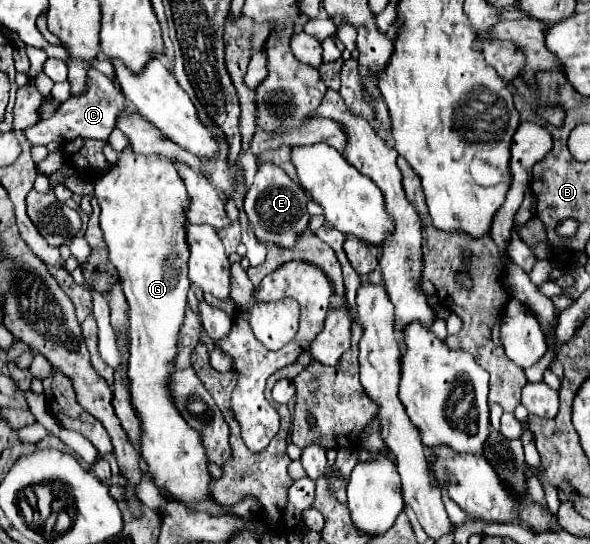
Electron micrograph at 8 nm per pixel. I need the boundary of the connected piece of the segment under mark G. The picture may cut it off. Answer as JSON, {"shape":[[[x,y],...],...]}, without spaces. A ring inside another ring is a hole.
{"shape":[[[125,148],[119,156],[117,166],[95,182],[95,198],[101,206],[101,228],[109,248],[109,260],[115,264],[125,298],[129,302],[129,394],[133,410],[141,422],[141,456],[146,462],[146,474],[157,486],[159,494],[169,494],[173,500],[181,502],[189,512],[197,512],[201,500],[211,500],[209,484],[213,480],[209,472],[209,458],[203,446],[203,436],[199,430],[183,422],[183,416],[171,400],[171,372],[177,358],[177,338],[185,318],[189,278],[187,278],[187,242],[183,234],[187,196],[183,180],[179,178],[175,166],[159,154],[137,156]]]}

